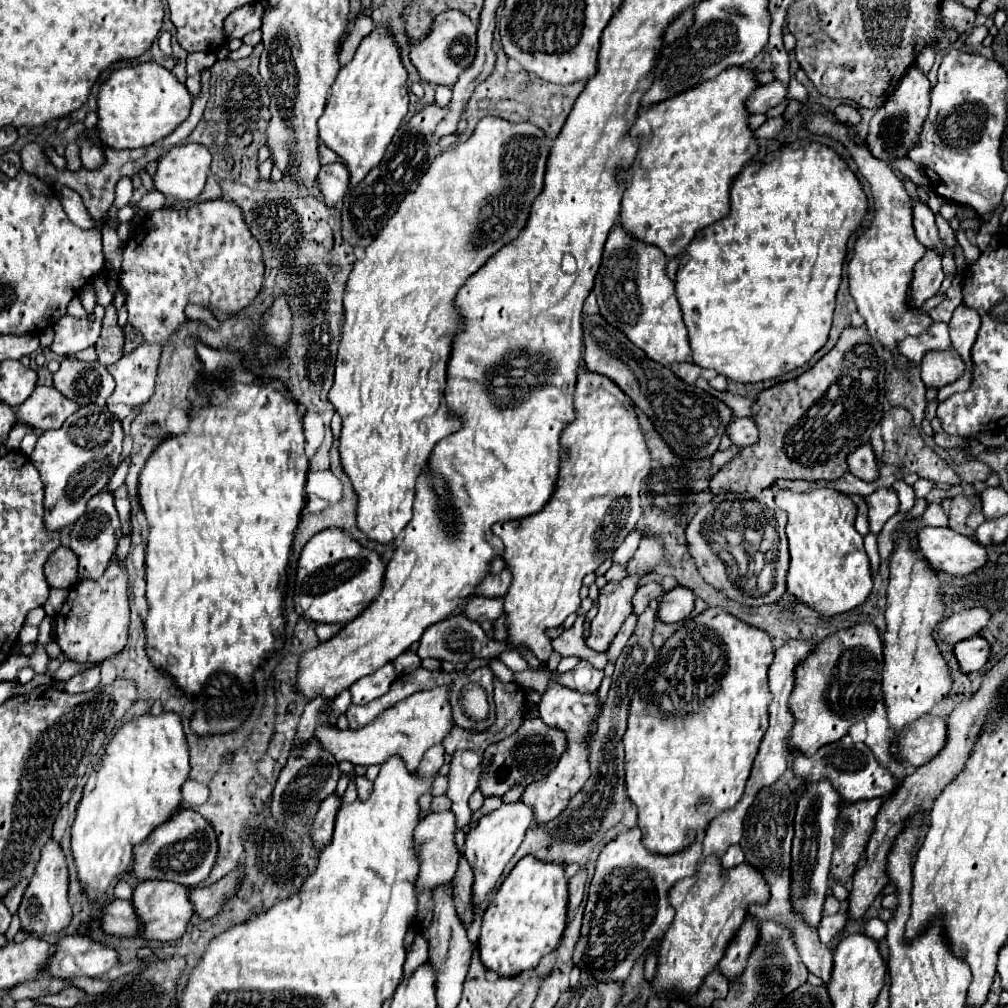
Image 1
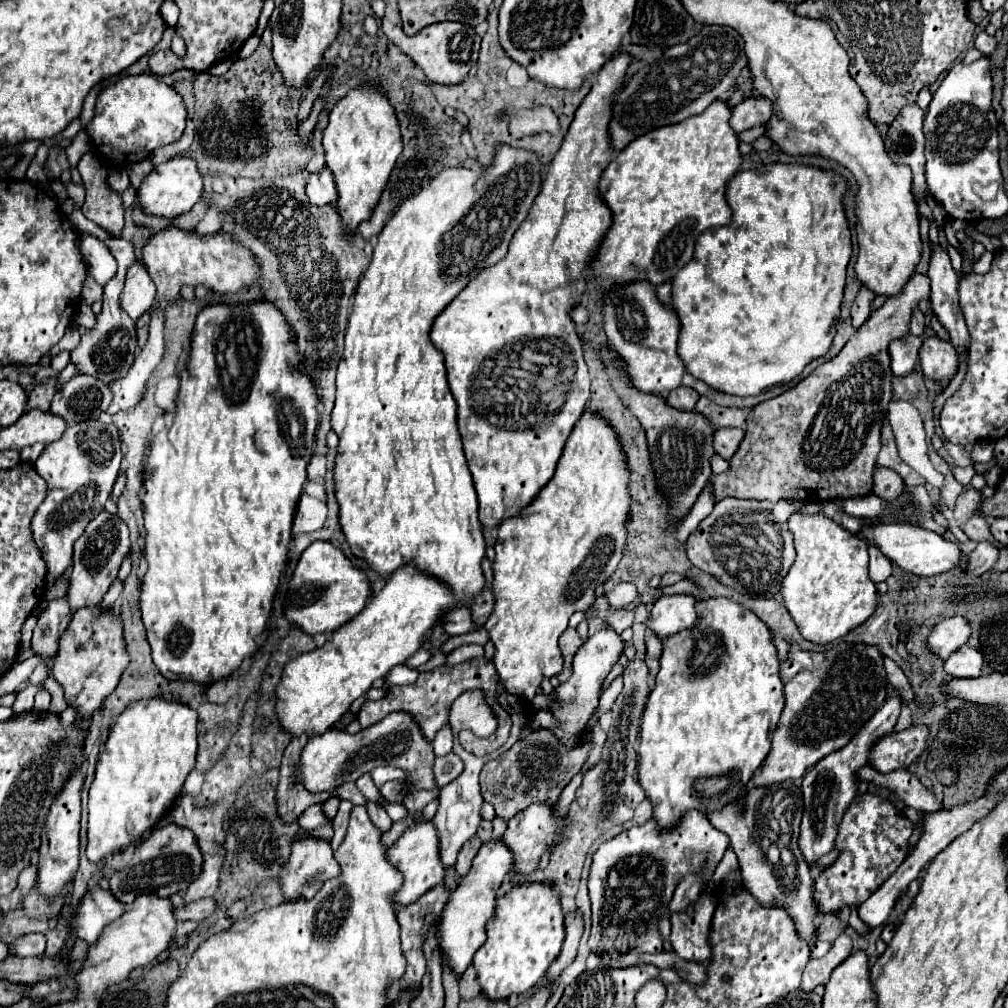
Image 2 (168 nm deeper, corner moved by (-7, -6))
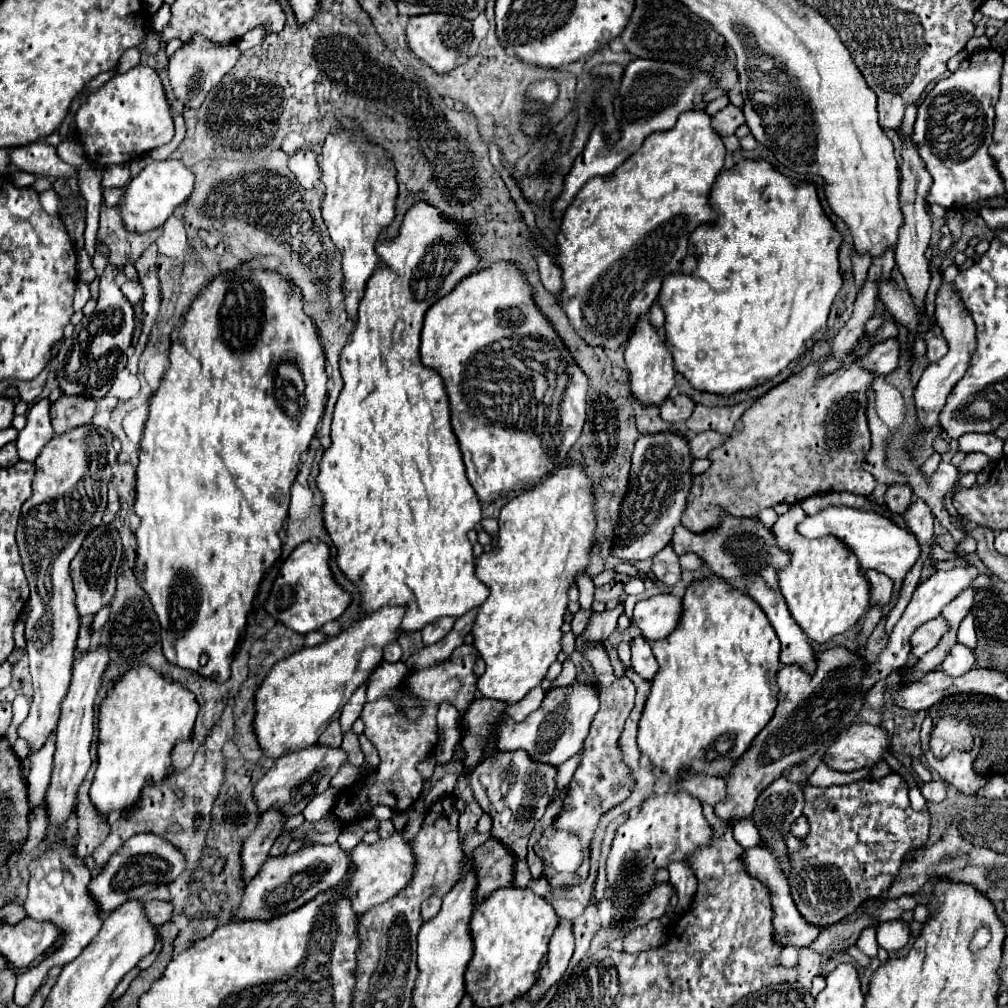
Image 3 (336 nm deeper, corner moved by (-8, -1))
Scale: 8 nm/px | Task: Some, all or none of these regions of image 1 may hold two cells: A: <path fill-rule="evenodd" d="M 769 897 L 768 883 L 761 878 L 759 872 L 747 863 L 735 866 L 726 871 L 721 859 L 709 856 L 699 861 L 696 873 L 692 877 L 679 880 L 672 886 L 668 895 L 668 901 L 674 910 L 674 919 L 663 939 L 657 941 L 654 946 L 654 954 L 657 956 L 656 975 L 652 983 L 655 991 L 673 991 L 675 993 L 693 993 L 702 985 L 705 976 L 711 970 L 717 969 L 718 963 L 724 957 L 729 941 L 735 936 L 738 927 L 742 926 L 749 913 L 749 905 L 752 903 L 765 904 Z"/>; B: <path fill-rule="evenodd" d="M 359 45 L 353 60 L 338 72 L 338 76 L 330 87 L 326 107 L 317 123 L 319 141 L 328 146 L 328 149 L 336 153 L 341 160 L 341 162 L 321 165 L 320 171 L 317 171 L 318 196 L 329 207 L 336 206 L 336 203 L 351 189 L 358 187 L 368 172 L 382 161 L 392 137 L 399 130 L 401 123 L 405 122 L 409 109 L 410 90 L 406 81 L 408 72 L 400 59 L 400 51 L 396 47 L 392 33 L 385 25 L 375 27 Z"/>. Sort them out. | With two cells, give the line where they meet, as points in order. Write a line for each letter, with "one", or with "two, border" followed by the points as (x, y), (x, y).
A: one
B: two, border (342, 161), (348, 173), (348, 187), (350, 189)

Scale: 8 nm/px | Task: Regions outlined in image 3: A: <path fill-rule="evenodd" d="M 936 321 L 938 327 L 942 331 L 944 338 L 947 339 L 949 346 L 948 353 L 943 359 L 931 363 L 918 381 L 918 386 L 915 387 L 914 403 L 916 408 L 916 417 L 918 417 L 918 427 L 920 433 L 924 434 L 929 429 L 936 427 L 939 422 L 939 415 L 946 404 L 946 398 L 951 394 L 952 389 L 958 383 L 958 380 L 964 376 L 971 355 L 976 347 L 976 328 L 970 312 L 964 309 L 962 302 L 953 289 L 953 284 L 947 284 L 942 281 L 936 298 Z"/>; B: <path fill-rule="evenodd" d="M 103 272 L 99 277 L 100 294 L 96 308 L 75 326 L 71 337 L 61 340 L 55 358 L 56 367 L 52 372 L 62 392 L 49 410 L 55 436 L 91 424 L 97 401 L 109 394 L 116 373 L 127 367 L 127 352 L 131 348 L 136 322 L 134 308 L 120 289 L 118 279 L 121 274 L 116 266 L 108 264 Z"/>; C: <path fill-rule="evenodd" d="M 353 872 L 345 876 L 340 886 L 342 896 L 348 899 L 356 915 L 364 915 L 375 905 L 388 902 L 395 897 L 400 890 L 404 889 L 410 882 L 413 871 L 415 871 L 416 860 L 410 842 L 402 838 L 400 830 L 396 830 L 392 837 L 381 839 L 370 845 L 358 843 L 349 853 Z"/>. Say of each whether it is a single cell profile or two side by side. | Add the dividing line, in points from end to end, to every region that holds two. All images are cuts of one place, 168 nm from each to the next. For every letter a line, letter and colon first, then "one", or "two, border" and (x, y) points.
A: one
B: two, border (62, 395), (79, 394), (97, 400)
C: one

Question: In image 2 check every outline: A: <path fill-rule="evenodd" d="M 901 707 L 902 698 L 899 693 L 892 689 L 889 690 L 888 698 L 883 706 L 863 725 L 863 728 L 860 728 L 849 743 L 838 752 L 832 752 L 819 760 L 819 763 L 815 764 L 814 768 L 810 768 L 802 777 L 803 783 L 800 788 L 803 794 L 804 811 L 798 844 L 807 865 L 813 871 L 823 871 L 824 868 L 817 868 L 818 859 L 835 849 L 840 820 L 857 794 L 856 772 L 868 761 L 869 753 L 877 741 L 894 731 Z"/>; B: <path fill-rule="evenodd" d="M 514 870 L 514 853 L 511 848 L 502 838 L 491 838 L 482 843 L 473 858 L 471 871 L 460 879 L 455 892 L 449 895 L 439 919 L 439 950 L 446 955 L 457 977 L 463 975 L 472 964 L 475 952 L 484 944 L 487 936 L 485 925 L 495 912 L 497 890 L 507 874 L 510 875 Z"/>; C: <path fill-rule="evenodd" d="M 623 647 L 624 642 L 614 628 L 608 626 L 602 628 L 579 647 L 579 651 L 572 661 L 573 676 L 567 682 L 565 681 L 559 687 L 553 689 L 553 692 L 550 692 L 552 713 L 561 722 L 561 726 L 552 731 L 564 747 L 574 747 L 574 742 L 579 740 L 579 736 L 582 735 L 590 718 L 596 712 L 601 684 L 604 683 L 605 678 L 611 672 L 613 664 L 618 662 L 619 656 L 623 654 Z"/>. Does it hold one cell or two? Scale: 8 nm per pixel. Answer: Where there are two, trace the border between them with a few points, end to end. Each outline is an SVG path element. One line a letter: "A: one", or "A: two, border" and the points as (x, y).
A: one
B: one
C: one

